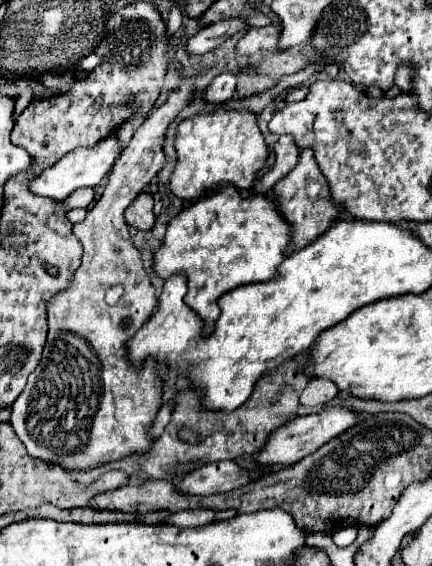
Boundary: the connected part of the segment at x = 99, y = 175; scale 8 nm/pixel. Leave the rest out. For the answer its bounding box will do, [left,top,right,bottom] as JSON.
[30,128,122,200]

